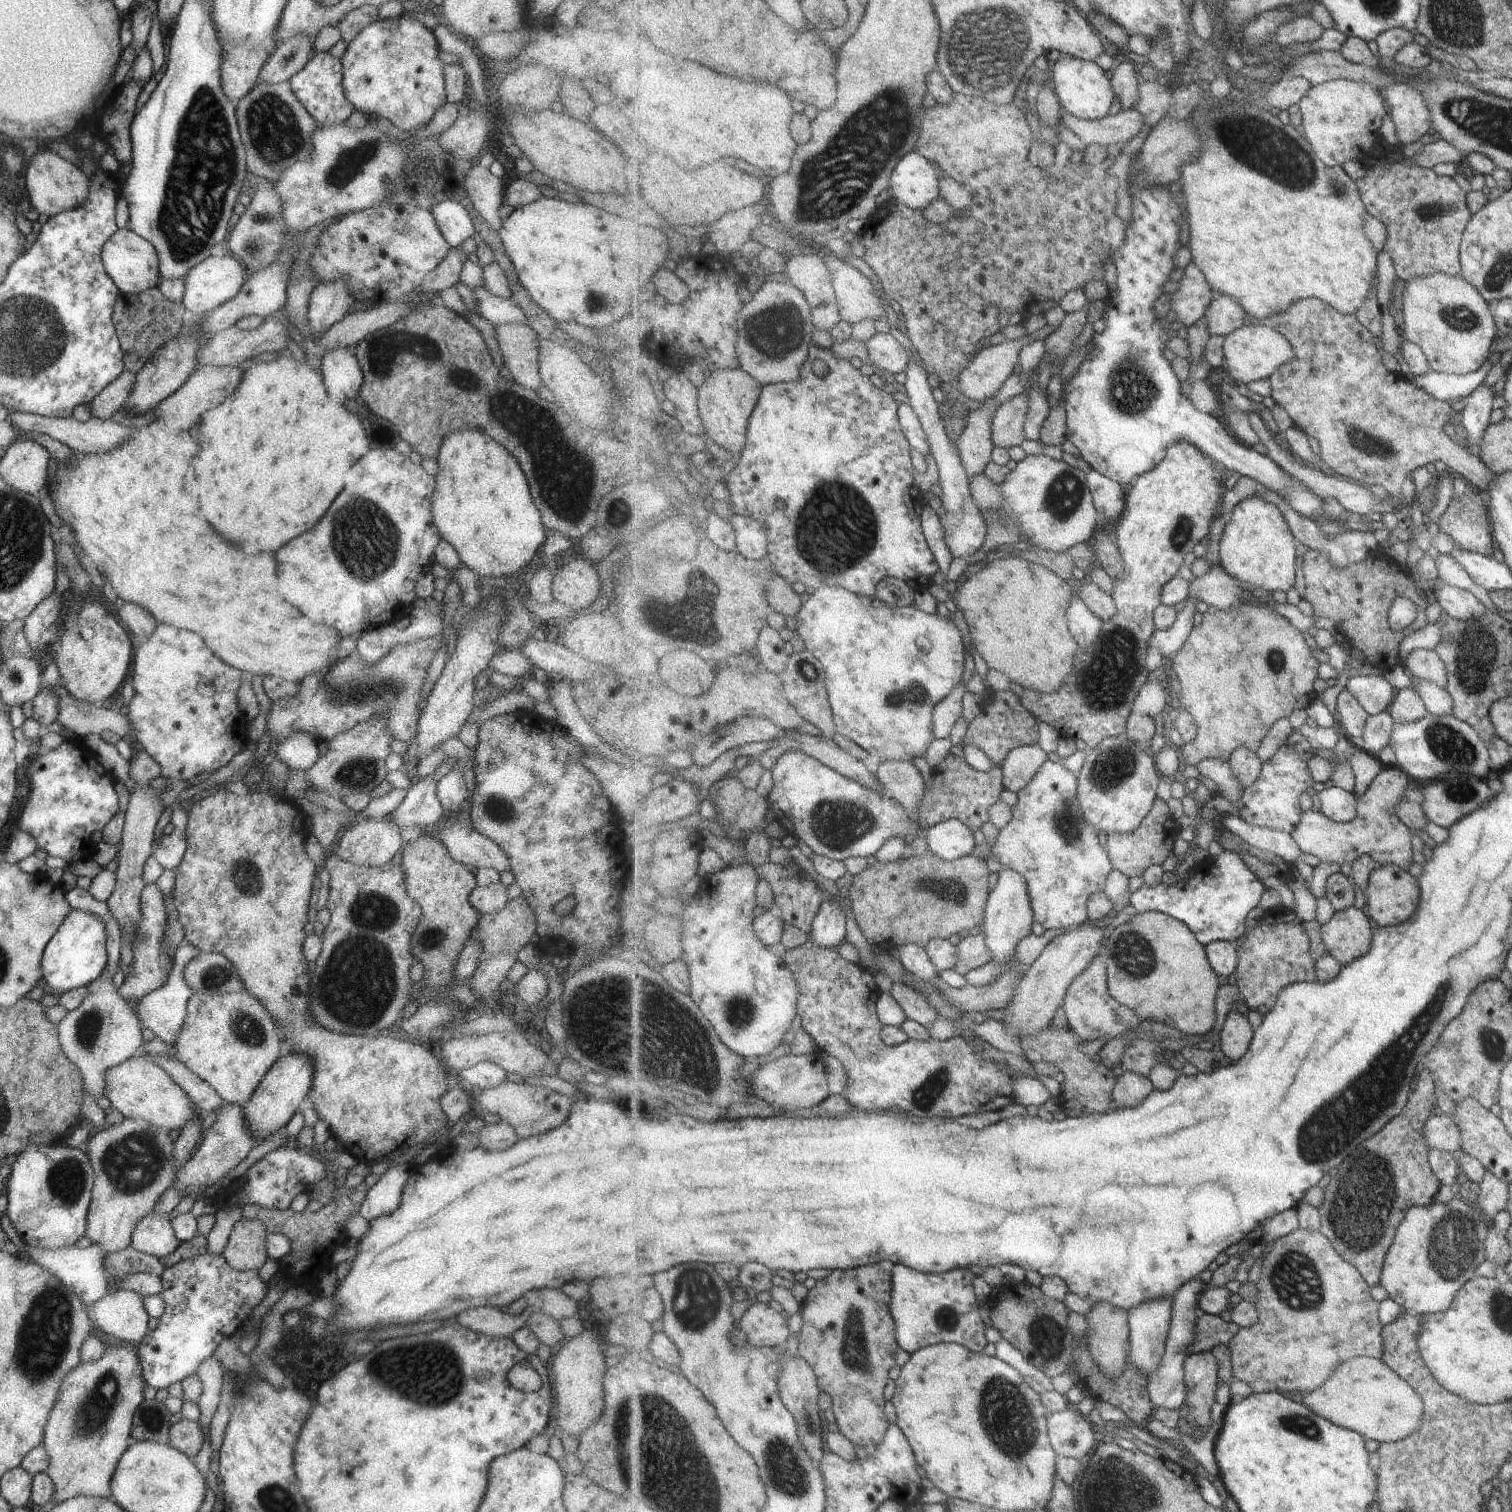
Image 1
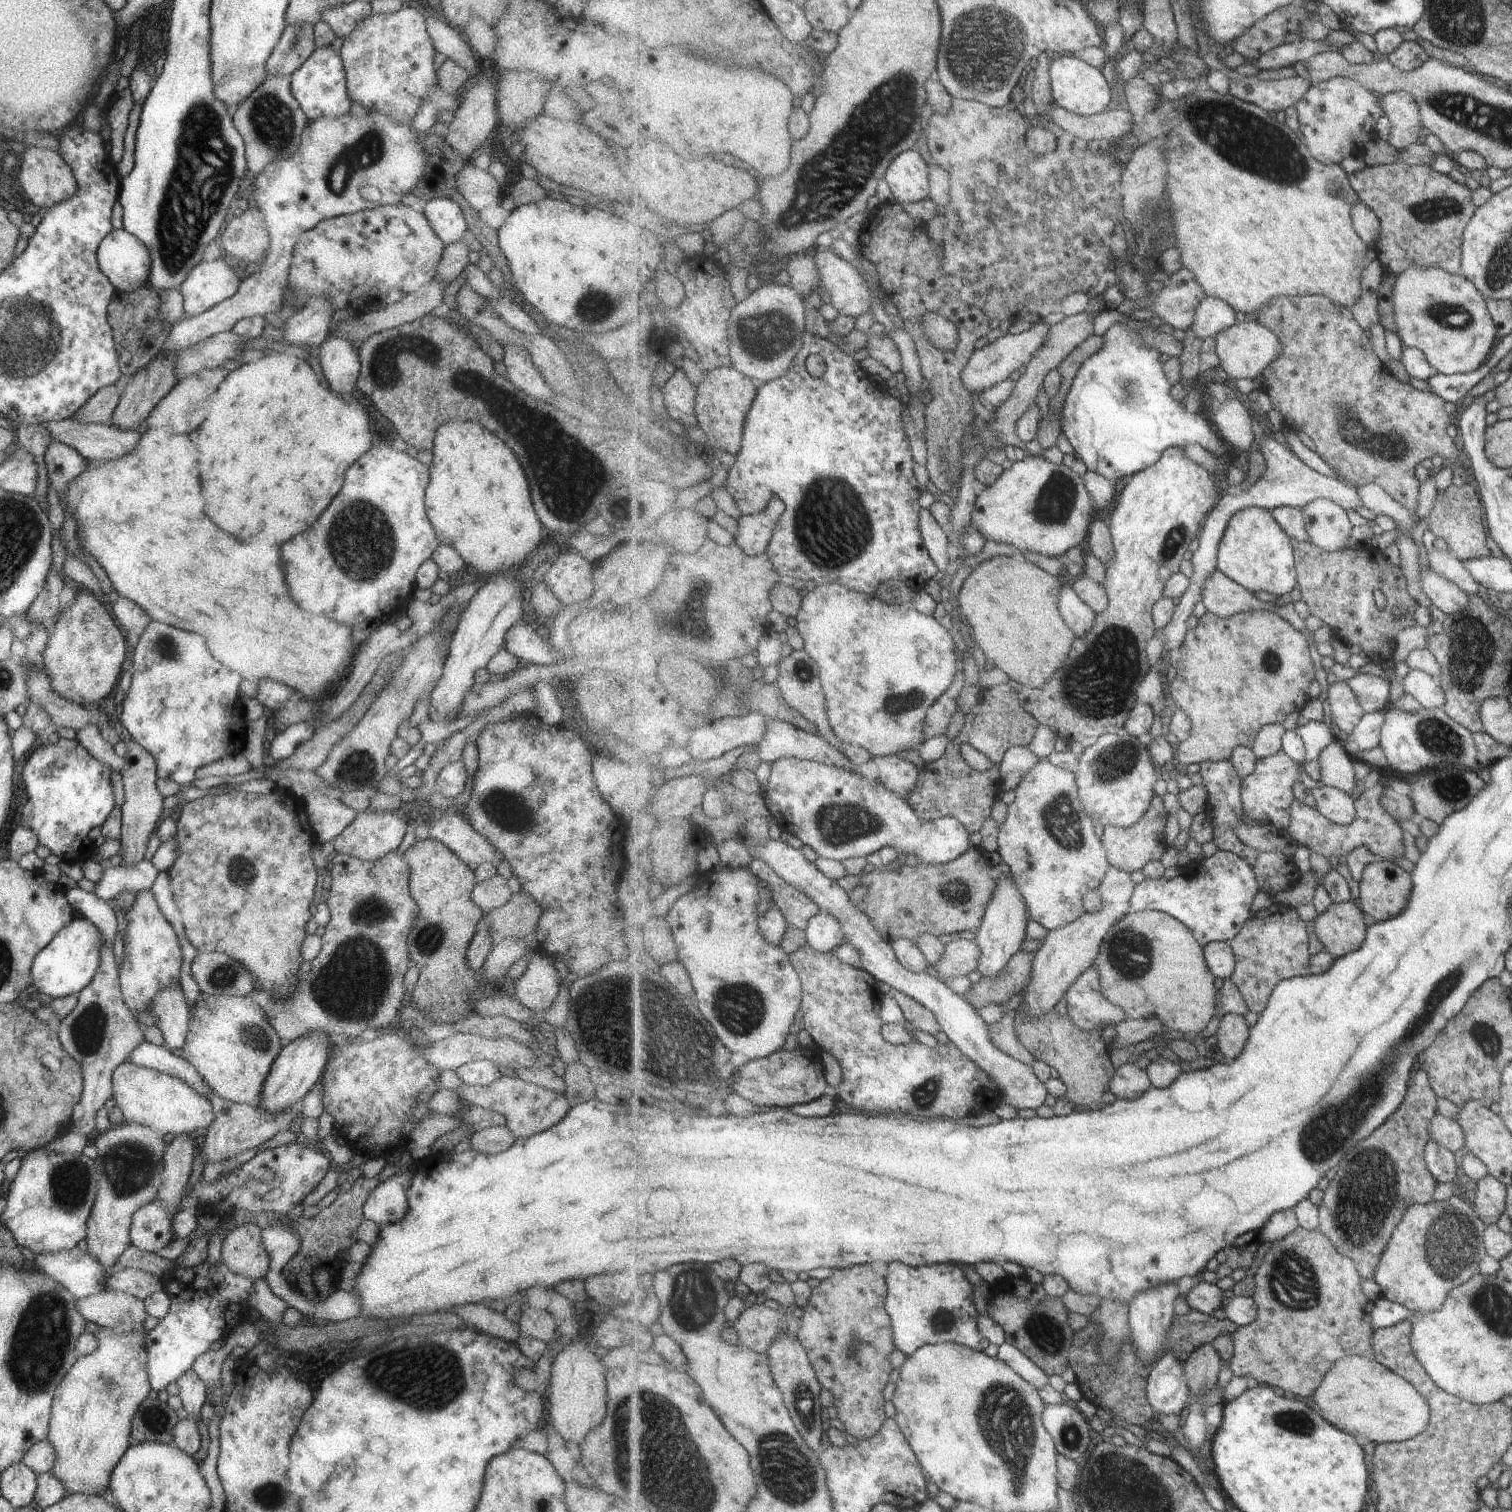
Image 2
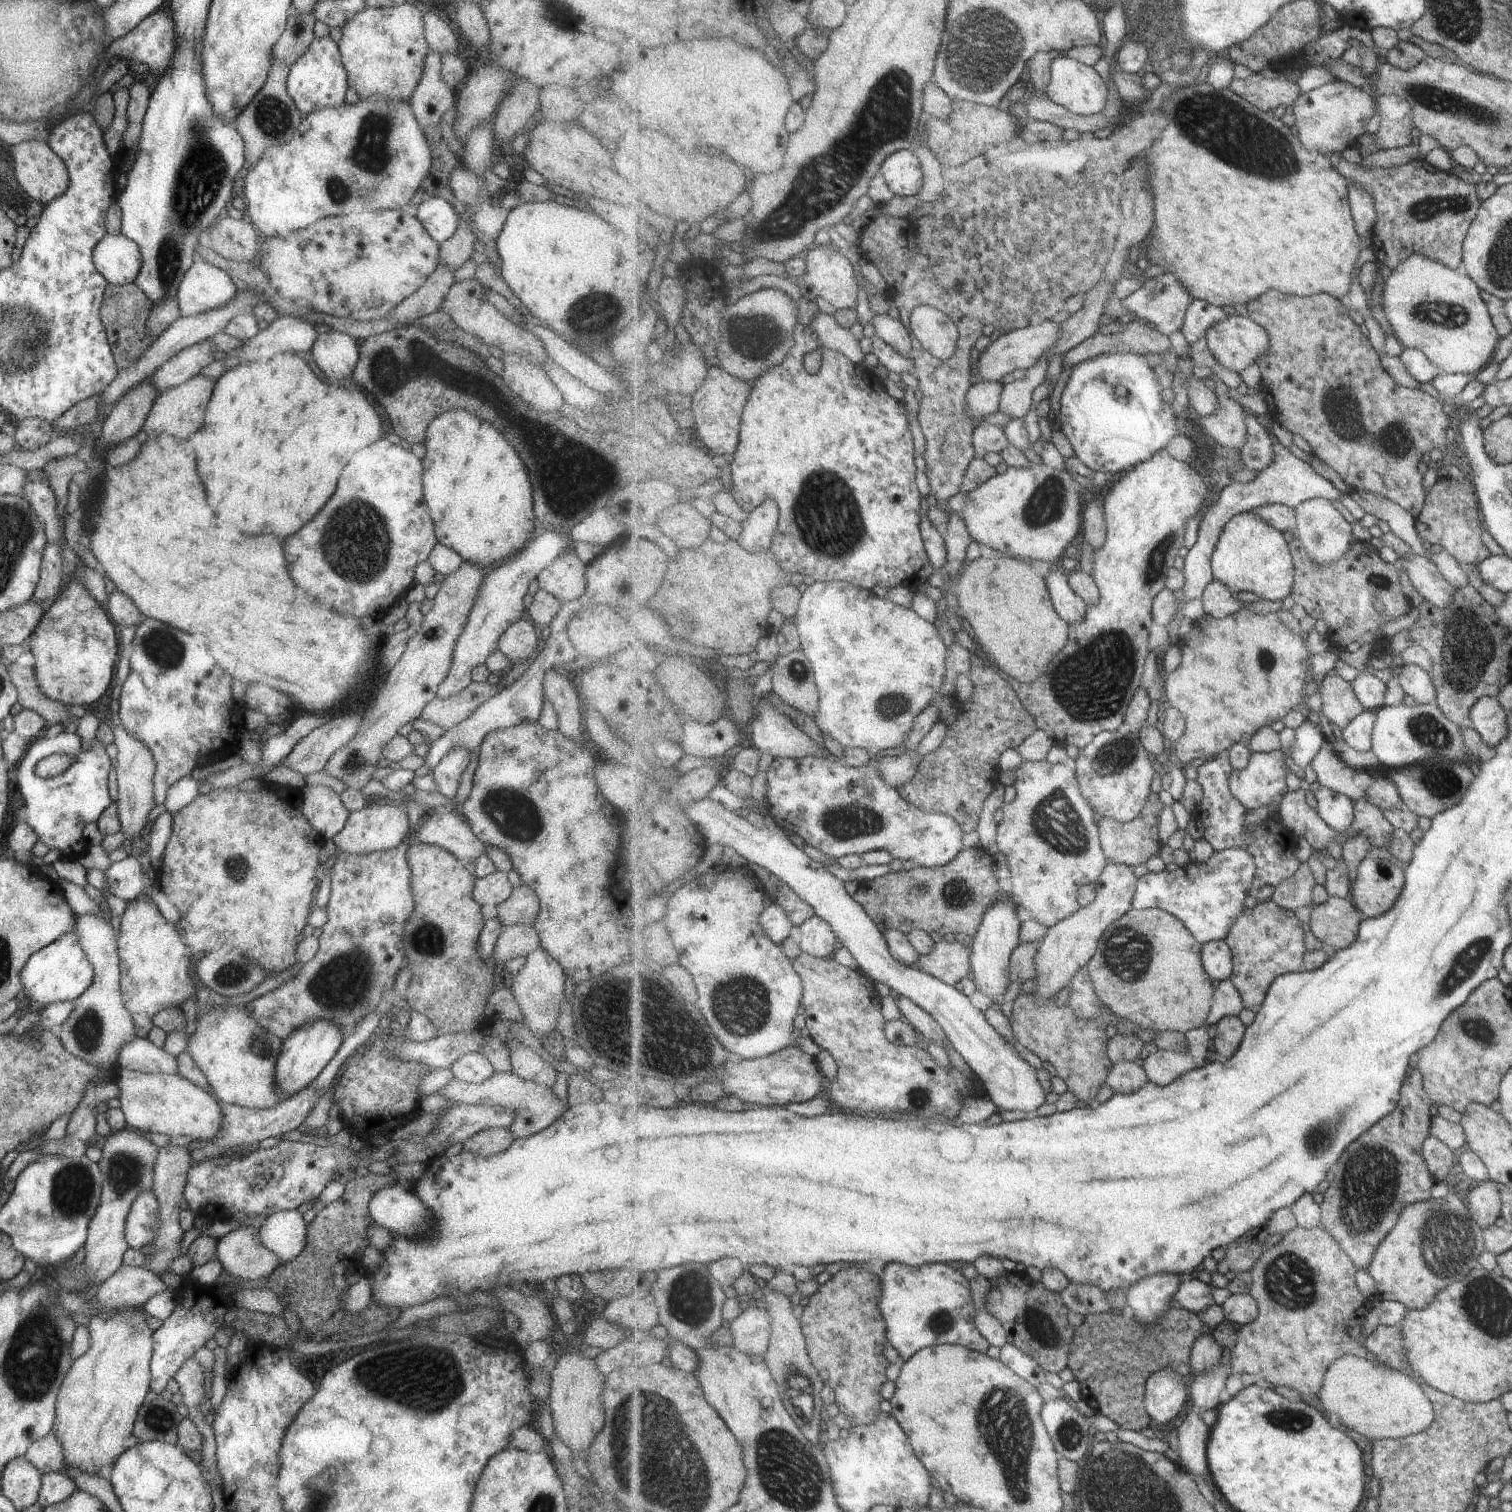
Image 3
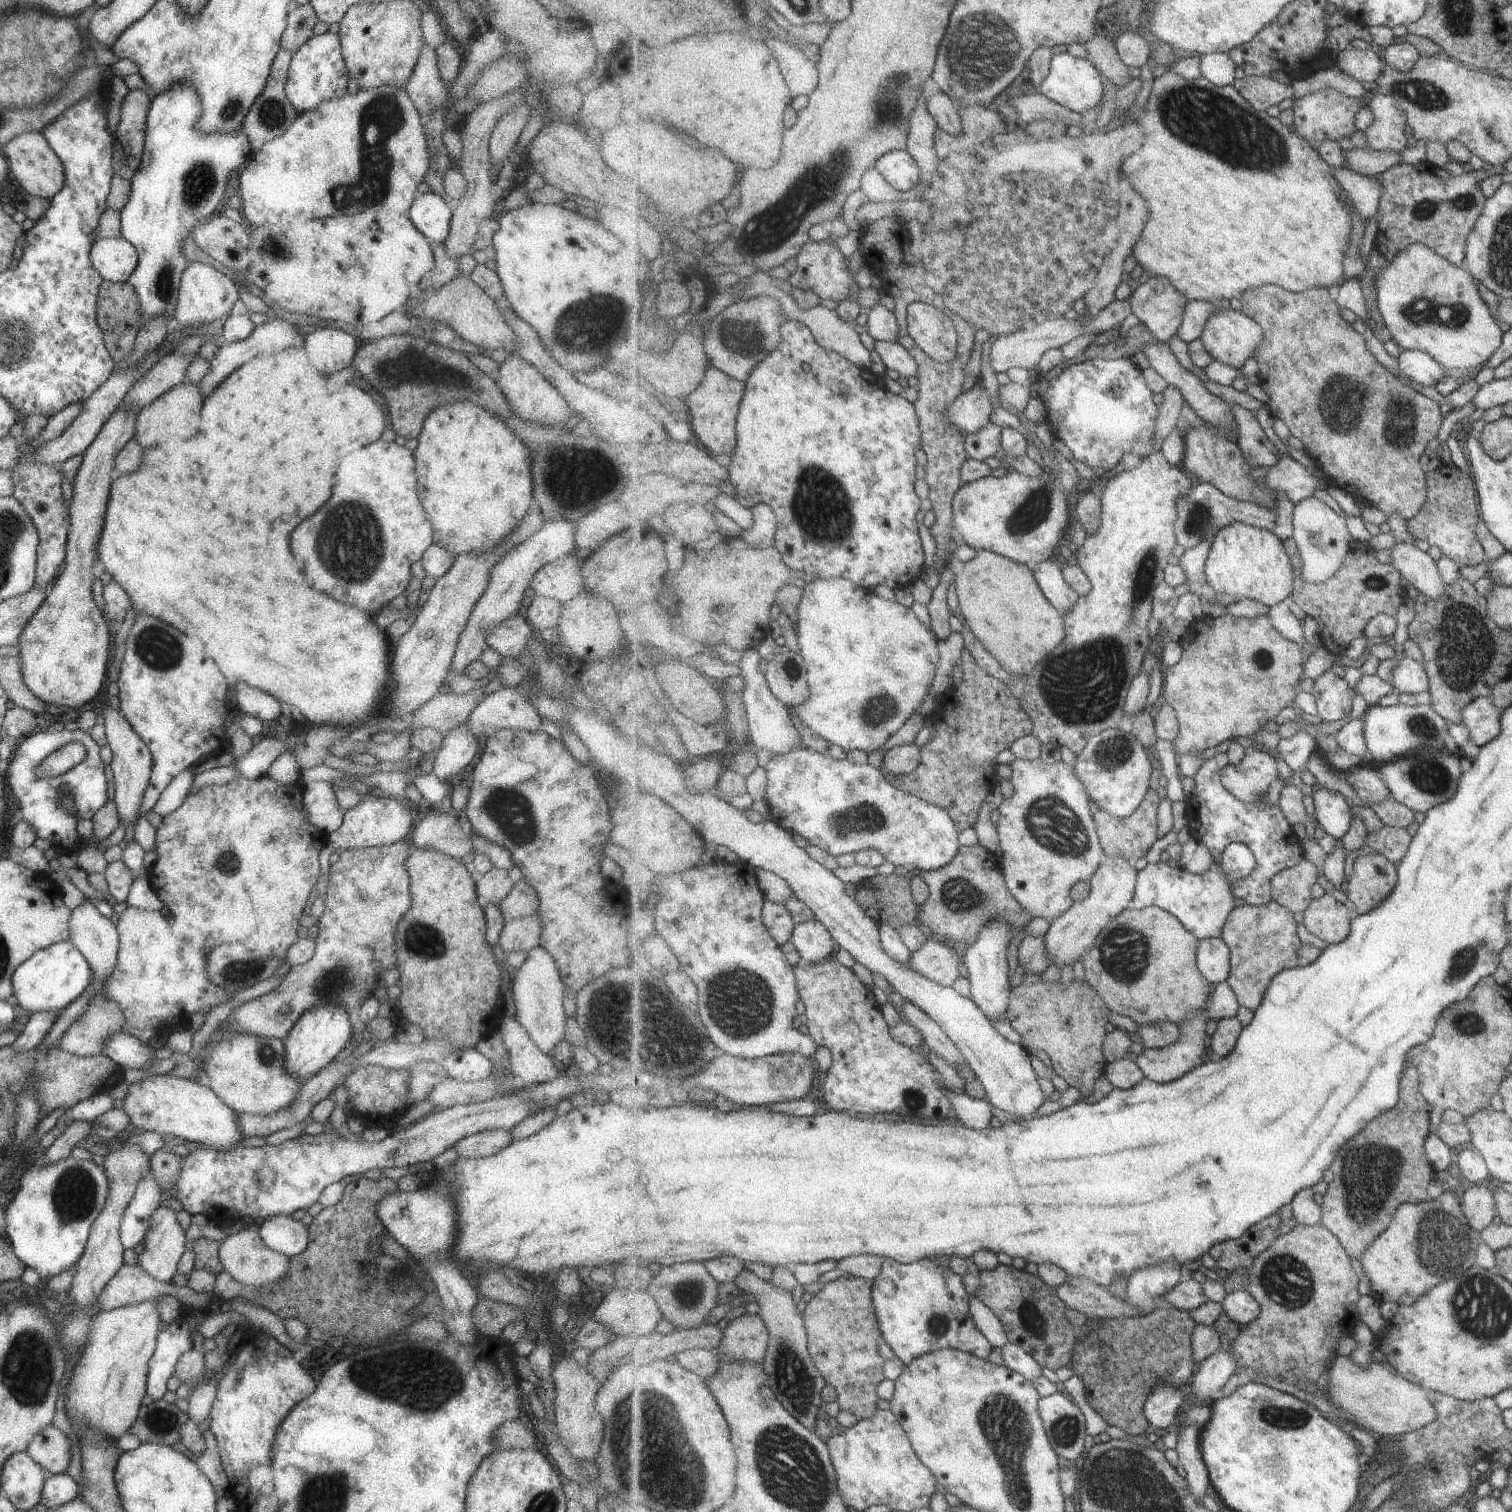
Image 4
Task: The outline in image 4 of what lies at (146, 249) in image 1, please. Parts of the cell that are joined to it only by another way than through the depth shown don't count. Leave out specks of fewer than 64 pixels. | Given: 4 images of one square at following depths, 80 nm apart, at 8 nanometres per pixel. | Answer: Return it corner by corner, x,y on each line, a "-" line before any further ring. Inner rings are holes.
121,235
95,240
88,255
103,281
125,283
137,266
135,247

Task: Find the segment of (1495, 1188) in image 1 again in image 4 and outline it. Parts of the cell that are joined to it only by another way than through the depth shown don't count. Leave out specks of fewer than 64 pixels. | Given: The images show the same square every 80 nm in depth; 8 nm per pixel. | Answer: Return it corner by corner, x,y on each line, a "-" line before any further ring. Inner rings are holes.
1487,1184
1465,1185
1460,1191
1462,1213
1478,1234
1495,1218
1494,1198

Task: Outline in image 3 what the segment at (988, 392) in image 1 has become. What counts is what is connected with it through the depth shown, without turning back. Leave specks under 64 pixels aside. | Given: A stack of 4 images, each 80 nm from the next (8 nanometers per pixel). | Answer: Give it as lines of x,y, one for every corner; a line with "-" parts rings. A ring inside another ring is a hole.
1047,320
1017,330
1004,332
991,342
979,356
974,359
978,382
1003,380
1013,370
1026,370
1038,364
1038,360
1059,340
1061,328
1058,322

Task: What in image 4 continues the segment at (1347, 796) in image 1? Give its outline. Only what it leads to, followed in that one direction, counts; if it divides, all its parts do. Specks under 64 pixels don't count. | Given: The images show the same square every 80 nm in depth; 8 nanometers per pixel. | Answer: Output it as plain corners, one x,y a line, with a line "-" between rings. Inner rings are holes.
1325,787
1317,788
1313,794
1315,818
1326,834
1341,842
1349,832
1354,815
1351,806
1347,804
1344,794

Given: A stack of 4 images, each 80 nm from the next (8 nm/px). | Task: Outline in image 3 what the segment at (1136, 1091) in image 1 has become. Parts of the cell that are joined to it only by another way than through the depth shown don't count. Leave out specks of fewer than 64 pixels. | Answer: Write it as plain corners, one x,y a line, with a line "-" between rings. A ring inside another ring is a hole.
1121,1062
1110,1071
1107,1085
1114,1093
1127,1095
1138,1092
1149,1083
1141,1062

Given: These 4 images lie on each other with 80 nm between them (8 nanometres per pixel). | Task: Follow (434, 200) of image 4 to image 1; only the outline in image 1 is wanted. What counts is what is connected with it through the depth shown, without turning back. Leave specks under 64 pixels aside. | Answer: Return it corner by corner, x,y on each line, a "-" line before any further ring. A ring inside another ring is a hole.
443,200
429,208
431,216
449,247
457,247
475,232
473,222
465,208
457,202

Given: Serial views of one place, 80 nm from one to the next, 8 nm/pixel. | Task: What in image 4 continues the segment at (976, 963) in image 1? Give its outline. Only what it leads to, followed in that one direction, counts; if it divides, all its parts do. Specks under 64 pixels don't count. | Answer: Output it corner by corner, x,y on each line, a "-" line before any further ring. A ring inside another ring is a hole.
937,940
927,941
927,944
917,952
912,952
910,966
917,972
952,987
961,977
961,968
965,966
964,956
953,949
952,944
940,943

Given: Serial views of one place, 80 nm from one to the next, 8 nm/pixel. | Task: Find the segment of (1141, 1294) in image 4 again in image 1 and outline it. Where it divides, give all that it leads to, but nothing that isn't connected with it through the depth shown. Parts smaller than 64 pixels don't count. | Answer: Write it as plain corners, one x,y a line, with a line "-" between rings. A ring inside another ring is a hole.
1159,1298
1149,1300
1140,1306
1129,1310
1130,1323
1130,1345
1128,1356
1133,1366
1139,1366
1141,1372
1145,1372
1148,1378
1163,1362
1166,1352
1166,1343
1171,1328
1173,1318
1173,1302
1174,1298

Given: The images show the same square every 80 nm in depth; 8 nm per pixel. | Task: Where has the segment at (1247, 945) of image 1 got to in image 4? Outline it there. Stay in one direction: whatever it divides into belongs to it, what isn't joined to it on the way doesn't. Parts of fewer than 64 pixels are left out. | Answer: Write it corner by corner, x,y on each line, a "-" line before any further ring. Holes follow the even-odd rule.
1274,900
1265,906
1249,903
1236,906
1226,921
1222,939
1232,954
1232,969
1226,981
1233,987
1240,1006
1255,1012
1264,1001
1274,976
1300,966
1299,955
1303,944
1298,933
1298,922
1294,913

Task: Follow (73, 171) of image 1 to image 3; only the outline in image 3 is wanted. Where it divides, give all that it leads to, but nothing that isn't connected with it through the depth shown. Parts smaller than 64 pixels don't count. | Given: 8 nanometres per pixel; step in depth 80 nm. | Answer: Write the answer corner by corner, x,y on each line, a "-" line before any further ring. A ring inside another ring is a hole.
32,139
17,142
10,146
8,156
13,162
17,183
29,198
41,202
45,206
67,190
67,186
69,186
67,170
45,141

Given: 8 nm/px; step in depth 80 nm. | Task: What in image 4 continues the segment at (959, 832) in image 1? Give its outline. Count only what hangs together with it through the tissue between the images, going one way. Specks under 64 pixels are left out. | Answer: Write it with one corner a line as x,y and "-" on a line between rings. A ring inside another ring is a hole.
801,749
795,753
774,755
765,767
768,774
766,801
772,820
833,857
873,849
881,852
895,866
904,866
908,870
939,870
960,852
960,830
948,811
898,789
879,768
868,763
860,765
836,759
828,753

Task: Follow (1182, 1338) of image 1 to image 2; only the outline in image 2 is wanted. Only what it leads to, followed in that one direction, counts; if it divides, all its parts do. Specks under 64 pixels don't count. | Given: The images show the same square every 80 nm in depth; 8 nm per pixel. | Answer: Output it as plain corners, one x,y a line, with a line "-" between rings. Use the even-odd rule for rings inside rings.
1169,1350
1153,1365
1146,1394
1156,1416
1177,1416
1187,1403
1191,1402
1190,1389
1185,1382
1184,1366
1179,1362
1181,1360
1175,1356
1175,1352

